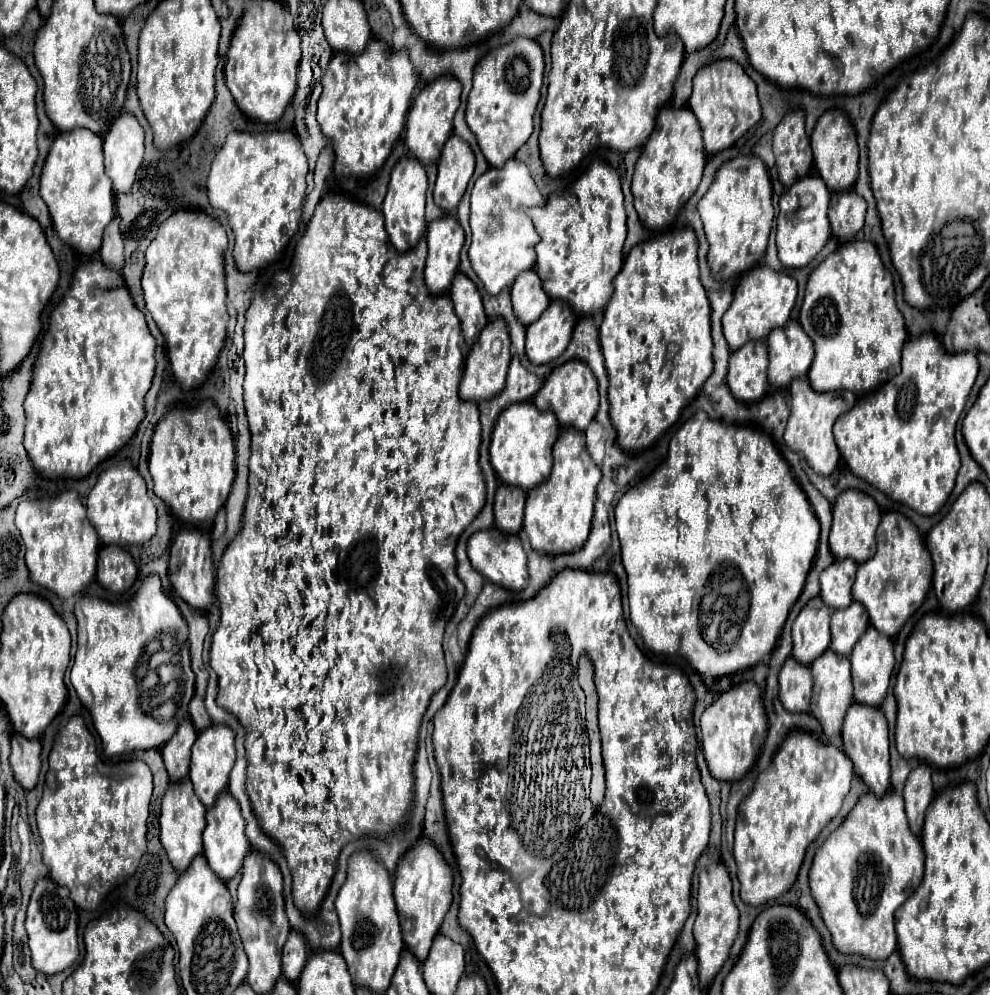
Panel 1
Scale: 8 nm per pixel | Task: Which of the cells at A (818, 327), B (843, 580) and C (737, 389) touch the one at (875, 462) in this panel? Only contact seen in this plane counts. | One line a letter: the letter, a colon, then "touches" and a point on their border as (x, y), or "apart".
A: touches (894, 374)
B: apart
C: apart

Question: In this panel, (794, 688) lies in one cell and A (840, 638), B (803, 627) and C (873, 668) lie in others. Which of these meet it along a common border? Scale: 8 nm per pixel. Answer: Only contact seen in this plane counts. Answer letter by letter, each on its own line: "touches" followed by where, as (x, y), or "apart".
A: apart
B: touches (798, 662)
C: apart

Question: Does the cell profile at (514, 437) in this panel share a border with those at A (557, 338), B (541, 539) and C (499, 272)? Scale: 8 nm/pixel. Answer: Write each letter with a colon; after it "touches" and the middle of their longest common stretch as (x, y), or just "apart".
A: apart
B: touches (551, 460)
C: apart

